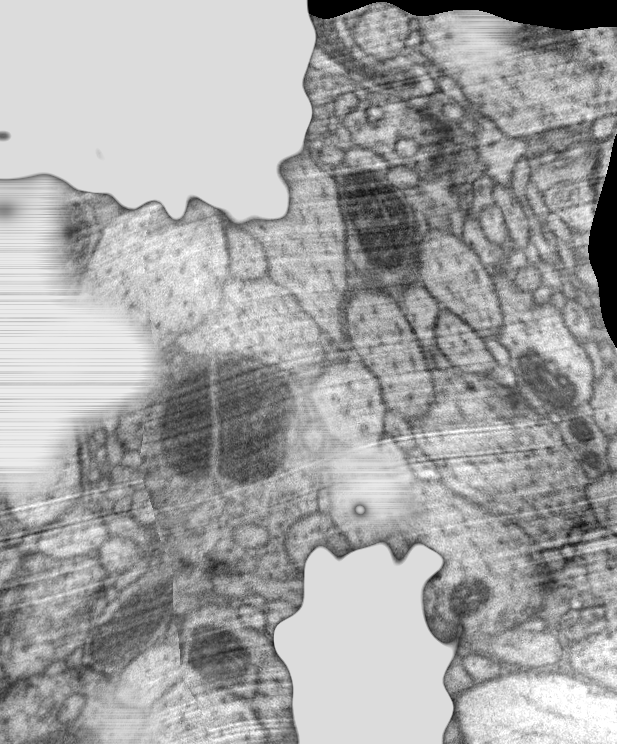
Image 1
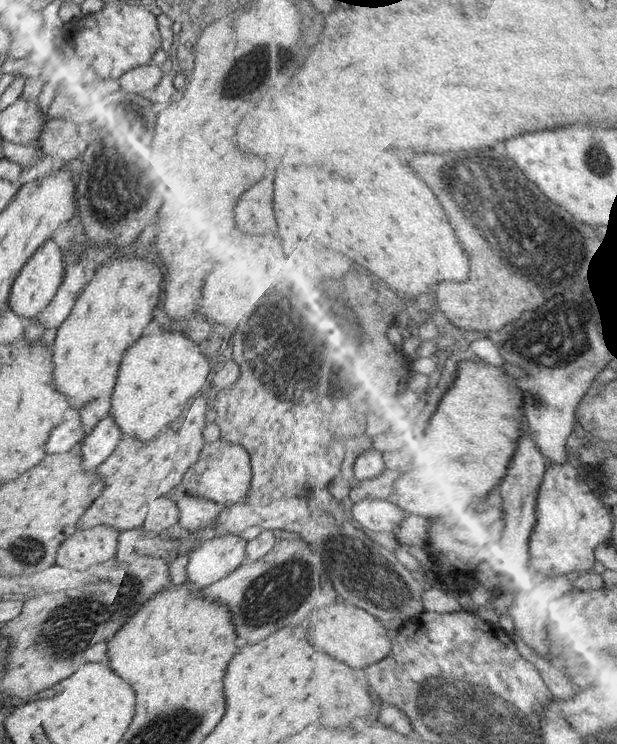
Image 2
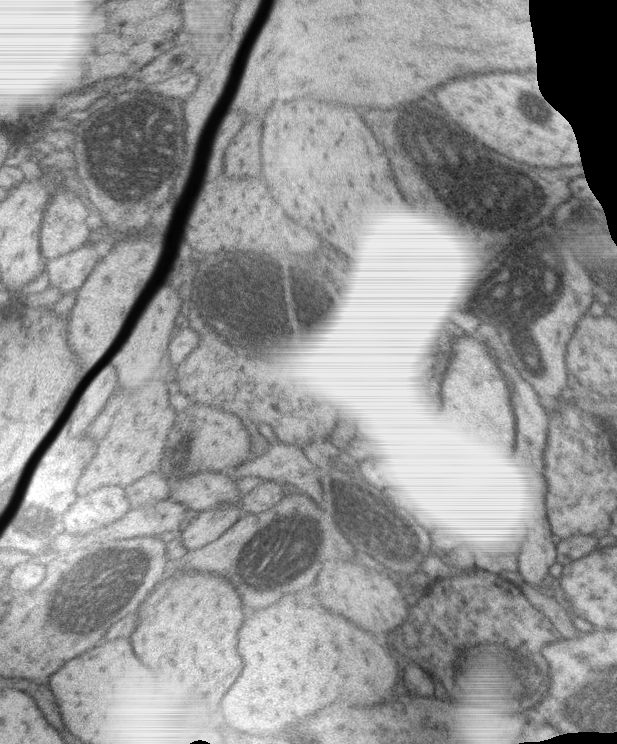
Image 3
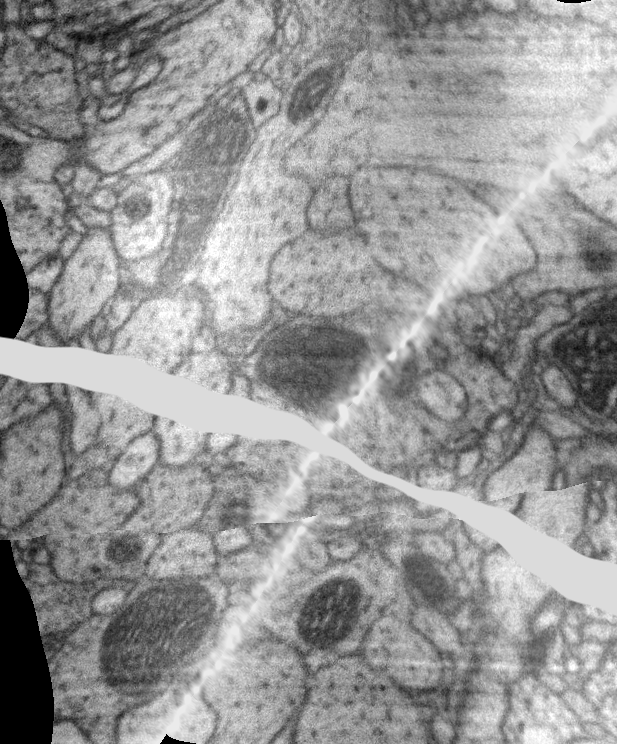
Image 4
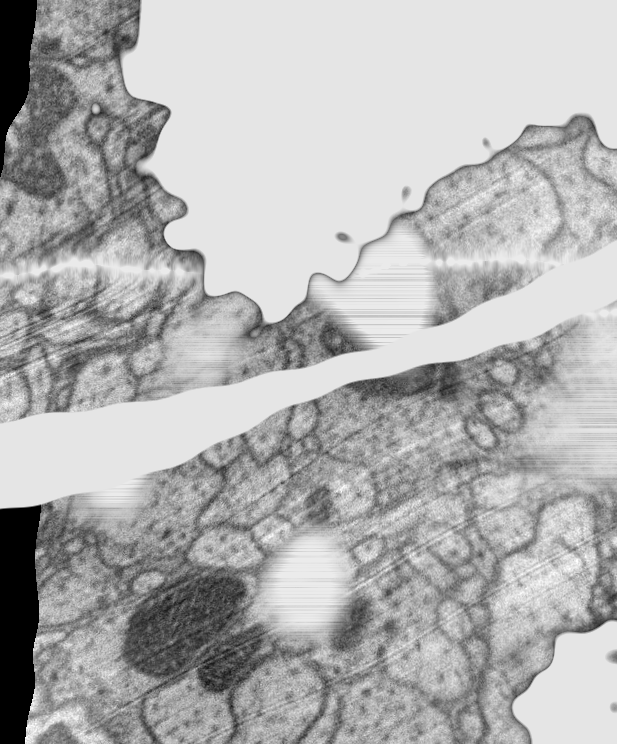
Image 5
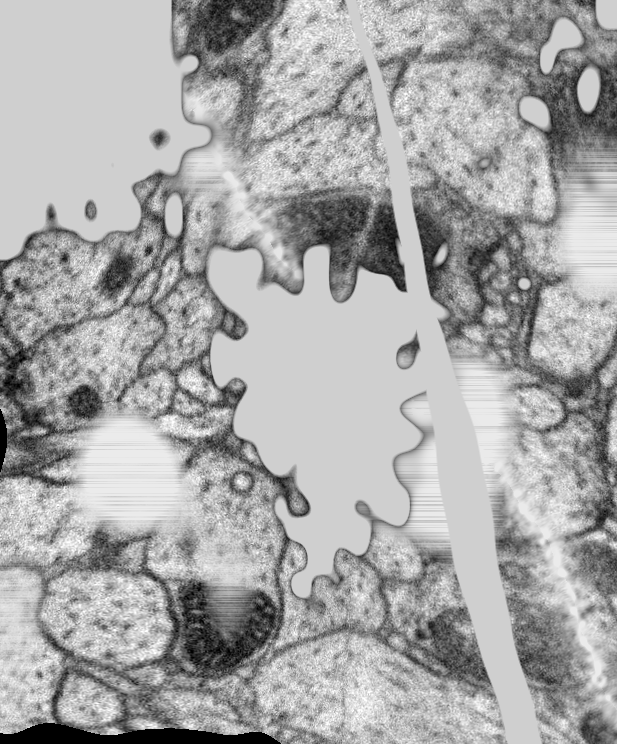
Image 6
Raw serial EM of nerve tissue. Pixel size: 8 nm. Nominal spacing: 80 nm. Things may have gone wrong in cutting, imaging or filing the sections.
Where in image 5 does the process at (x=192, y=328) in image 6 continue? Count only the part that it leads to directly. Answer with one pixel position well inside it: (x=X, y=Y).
(x=251, y=491)

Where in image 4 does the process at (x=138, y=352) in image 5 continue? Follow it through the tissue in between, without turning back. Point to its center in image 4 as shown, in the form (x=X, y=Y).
(x=84, y=426)

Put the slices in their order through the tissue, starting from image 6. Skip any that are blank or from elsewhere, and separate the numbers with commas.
6, 1, 2, 3, 4, 5

